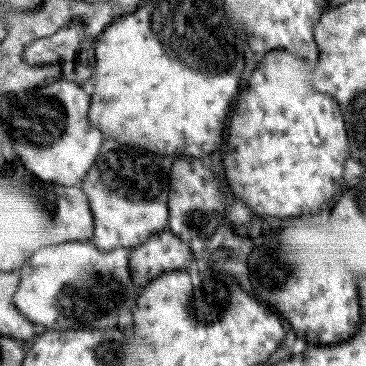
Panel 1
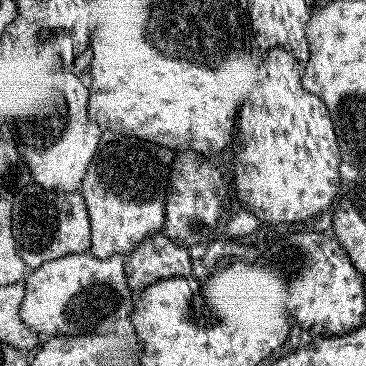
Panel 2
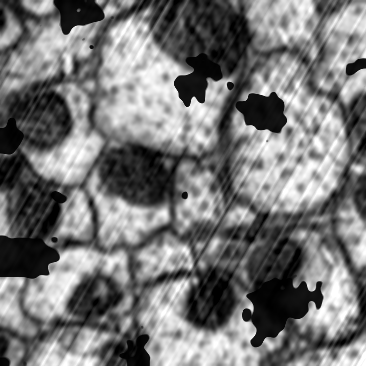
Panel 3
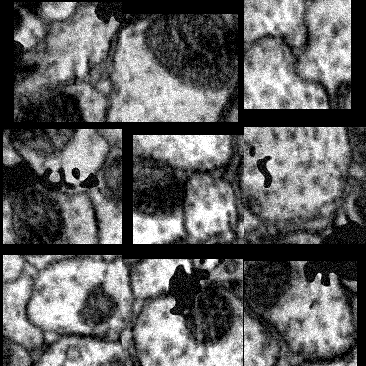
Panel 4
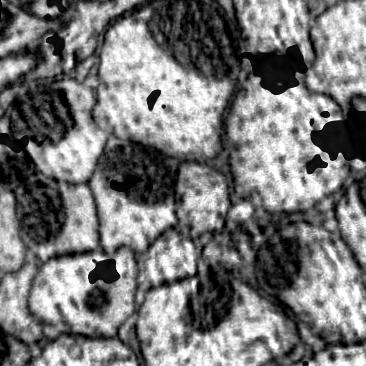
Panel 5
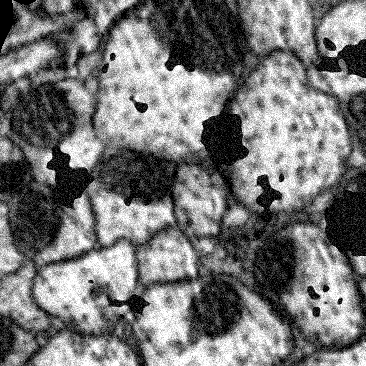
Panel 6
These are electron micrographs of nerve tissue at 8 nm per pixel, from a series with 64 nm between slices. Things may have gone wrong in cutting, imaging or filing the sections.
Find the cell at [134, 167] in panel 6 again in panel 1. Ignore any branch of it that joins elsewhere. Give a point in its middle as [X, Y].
[128, 188]

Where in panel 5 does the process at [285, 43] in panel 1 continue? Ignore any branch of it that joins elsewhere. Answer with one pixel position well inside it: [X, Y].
[270, 16]

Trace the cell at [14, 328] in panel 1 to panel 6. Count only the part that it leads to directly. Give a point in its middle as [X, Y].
[14, 301]

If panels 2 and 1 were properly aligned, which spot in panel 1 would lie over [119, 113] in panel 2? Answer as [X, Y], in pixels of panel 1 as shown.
[125, 122]

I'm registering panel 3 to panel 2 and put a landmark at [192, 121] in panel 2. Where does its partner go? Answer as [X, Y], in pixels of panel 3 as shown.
[185, 128]

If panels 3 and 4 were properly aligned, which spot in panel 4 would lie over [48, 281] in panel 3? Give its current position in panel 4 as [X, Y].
[50, 292]

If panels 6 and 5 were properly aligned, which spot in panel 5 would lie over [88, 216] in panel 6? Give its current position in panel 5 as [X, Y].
[92, 215]

